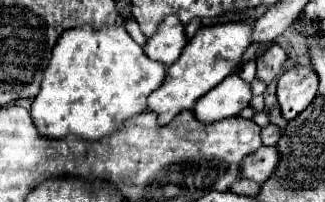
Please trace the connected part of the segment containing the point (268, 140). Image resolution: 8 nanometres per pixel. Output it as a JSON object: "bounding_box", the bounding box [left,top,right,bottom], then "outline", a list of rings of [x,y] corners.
{"bounding_box":[261,125,283,145],"outline":[[[267,125],[261,129],[261,137],[263,137],[263,145],[277,145],[277,141],[281,139],[283,129],[277,125]]]}

